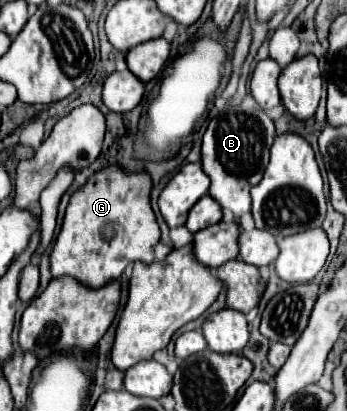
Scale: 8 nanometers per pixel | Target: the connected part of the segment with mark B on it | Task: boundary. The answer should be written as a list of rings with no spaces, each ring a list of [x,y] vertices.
[[[230,107],[218,117],[210,119],[202,139],[202,171],[210,177],[210,197],[214,197],[222,209],[240,217],[250,211],[250,189],[262,179],[270,147],[276,137],[274,121],[262,109],[244,111],[242,107]]]

